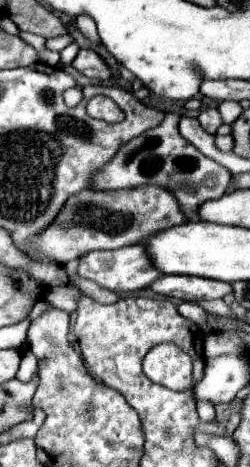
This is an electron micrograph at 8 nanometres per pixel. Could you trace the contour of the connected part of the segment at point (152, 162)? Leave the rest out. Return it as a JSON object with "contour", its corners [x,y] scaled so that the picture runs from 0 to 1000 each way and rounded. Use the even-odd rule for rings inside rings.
{"contour":[[[672,240],[664,257],[560,287],[528,304],[496,308],[472,330],[376,377],[376,407],[464,407],[464,403],[544,403],[584,394],[632,394],[704,420],[736,463],[752,471],[792,471],[800,437],[880,424],[920,390],[920,368],[872,347],[800,330],[752,300],[736,300],[712,283],[720,244]]]}

